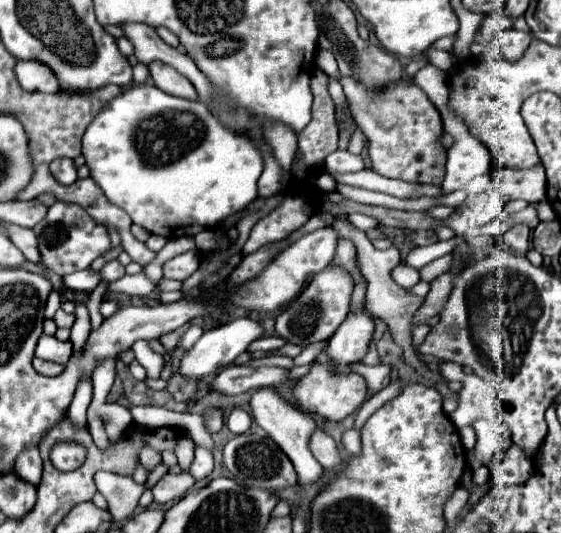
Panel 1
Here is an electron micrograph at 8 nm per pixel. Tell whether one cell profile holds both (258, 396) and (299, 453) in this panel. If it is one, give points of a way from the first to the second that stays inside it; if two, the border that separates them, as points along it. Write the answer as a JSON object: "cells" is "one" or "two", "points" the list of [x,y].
{"cells":"one","points":[[273,409]]}

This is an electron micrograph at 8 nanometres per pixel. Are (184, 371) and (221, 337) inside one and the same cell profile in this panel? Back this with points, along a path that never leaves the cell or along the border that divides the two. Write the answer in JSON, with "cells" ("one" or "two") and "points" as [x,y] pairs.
{"cells":"one","points":[[205,358]]}

